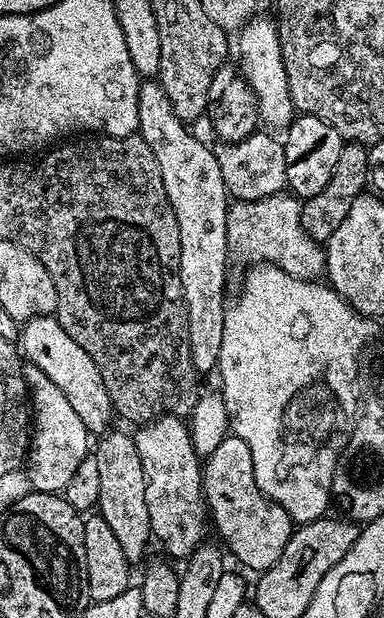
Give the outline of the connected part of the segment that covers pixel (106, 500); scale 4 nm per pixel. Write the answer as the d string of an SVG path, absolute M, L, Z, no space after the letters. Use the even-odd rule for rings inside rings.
M108 429L96 441L100 442L93 446L97 476L101 476L97 513L103 517L105 524L109 524L113 536L117 536L121 543L121 552L125 552L128 562L139 564L144 561L143 553L147 550L147 541L150 543L153 538L149 524L149 507L145 504L145 472L141 468L141 456L137 456L134 437L123 430L115 429Z

